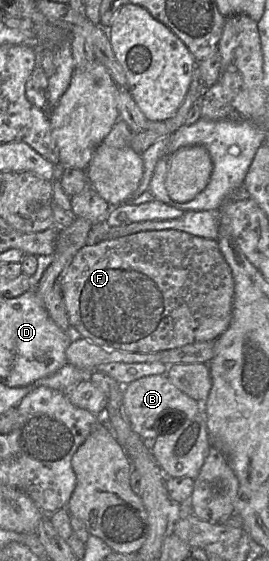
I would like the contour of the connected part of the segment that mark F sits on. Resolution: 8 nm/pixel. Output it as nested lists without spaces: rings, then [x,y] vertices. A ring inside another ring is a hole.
[[[176,229],[140,231],[130,235],[86,245],[73,259],[62,282],[69,324],[94,344],[130,353],[151,353],[182,347],[195,342],[216,340],[229,326],[232,316],[234,281],[231,269],[216,240],[191,235]]]

